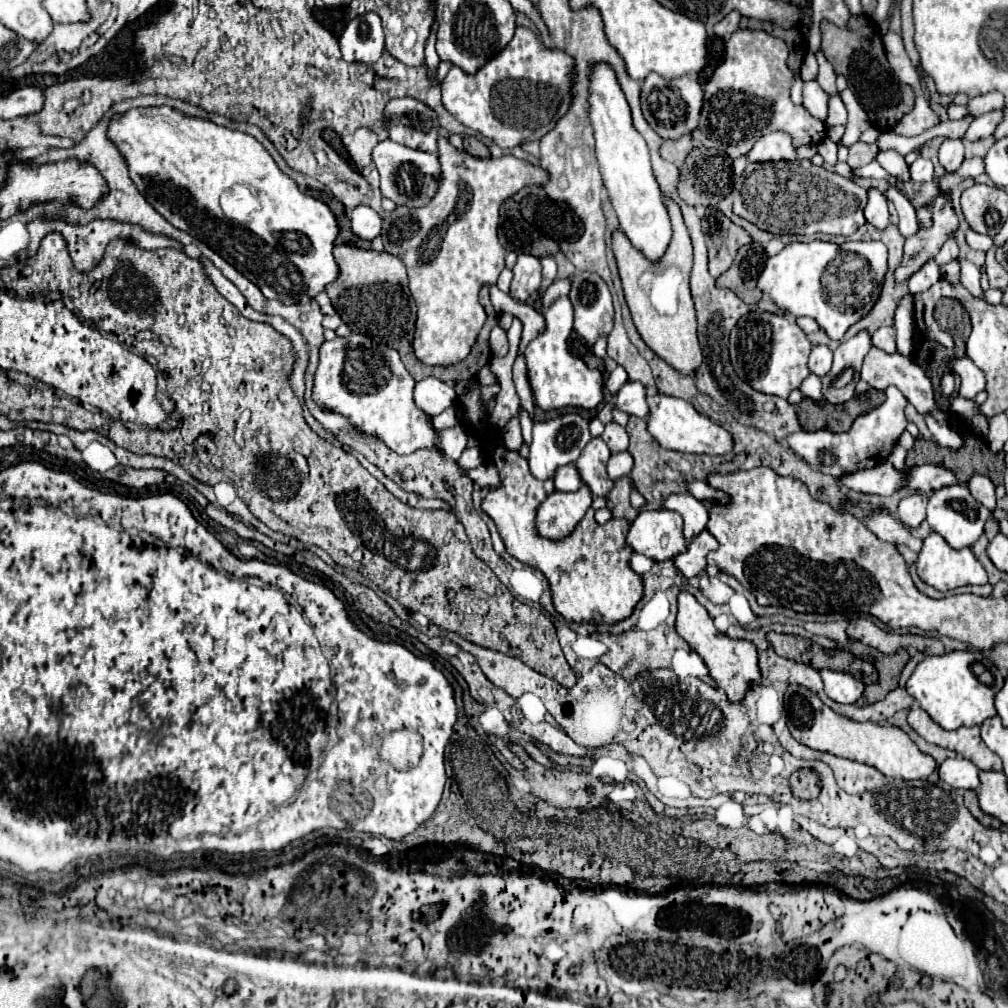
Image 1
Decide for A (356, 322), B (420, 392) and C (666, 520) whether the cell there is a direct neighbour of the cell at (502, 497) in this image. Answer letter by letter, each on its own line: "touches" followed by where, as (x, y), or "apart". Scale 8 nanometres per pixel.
A: touches (463, 379)
B: touches (456, 394)
C: touches (626, 539)

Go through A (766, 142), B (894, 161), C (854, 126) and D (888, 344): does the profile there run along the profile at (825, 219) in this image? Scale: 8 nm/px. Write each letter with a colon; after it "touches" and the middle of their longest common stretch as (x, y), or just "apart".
A: touches (773, 161)
B: apart
C: apart
D: apart

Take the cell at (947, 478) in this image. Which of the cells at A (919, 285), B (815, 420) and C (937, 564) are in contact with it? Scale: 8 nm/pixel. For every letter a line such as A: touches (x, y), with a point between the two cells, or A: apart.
A: apart
B: apart
C: apart

